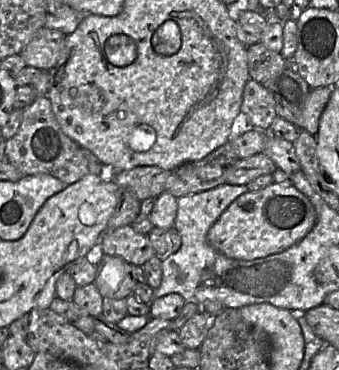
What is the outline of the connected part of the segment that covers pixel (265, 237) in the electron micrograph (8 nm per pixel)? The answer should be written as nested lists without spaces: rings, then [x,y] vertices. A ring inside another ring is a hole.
[[[273,183],[235,199],[209,229],[207,239],[214,249],[229,258],[255,260],[295,245],[313,229],[316,221],[315,207],[307,196],[294,186]]]

